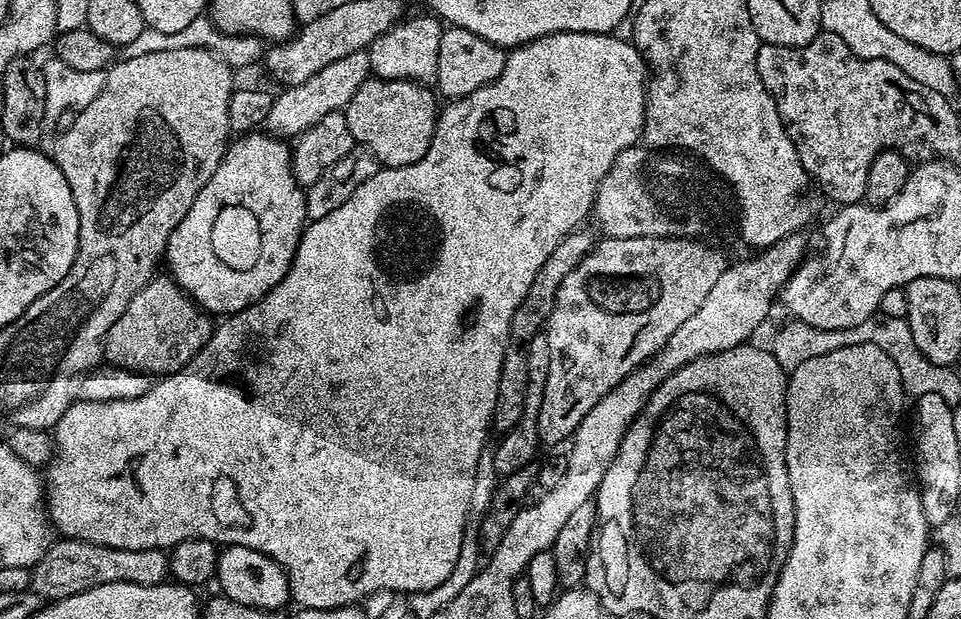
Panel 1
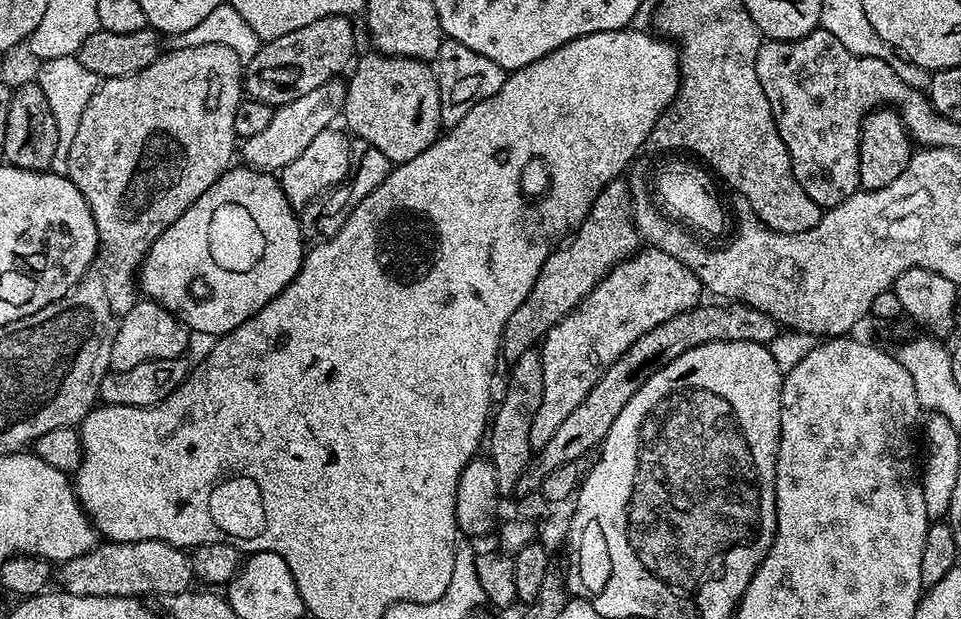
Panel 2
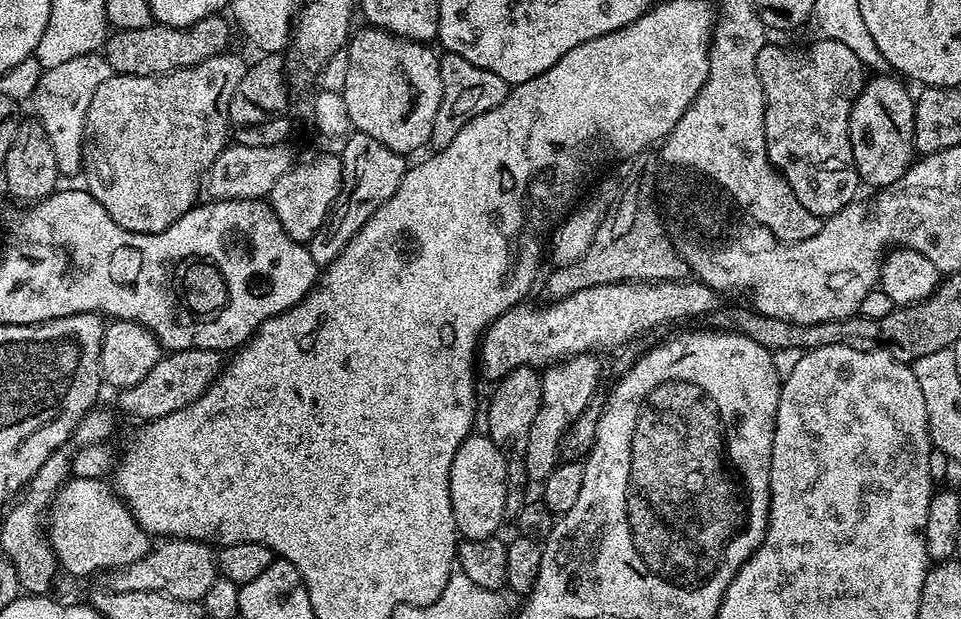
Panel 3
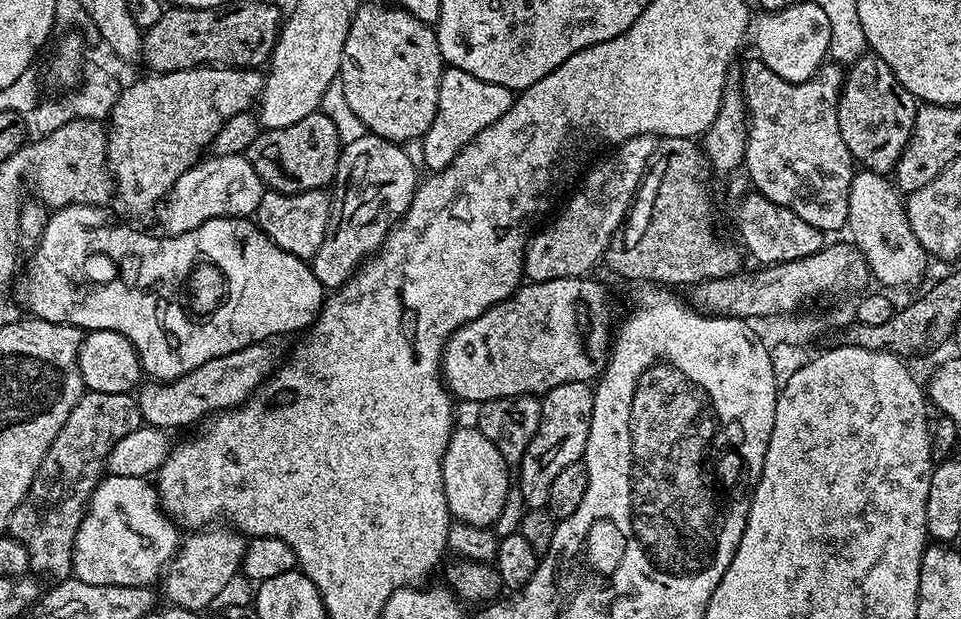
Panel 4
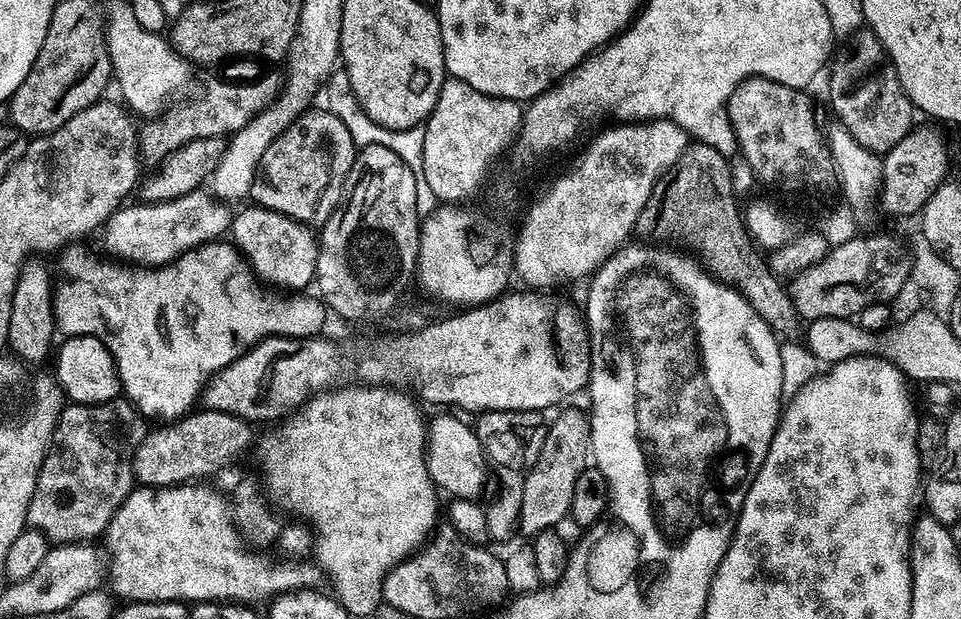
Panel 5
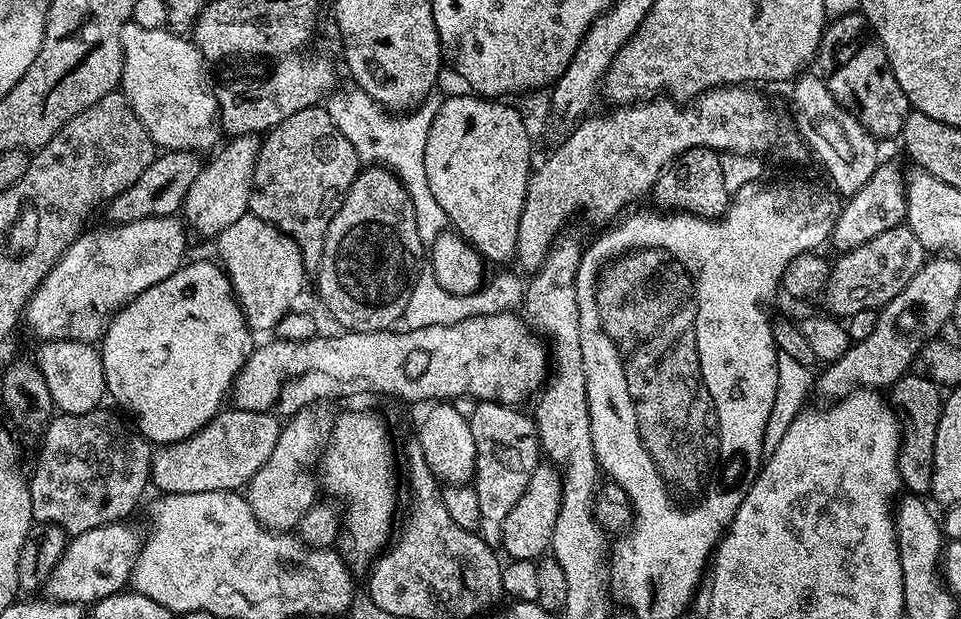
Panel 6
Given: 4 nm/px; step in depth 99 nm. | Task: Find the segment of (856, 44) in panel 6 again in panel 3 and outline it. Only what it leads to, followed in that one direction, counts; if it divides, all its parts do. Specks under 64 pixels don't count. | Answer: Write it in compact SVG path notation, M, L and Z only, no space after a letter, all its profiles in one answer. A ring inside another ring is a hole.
M876 74L865 83L860 97L854 102L850 110L850 146L854 150L856 173L860 176L861 185L869 184L872 190L889 188L902 174L906 174L908 167L914 163L916 150L916 101L913 93L908 93L909 85L903 79L892 74Z

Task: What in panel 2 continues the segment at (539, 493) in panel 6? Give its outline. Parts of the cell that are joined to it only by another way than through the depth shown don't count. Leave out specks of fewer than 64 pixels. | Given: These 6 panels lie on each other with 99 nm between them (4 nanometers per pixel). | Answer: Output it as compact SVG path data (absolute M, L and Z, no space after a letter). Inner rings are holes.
M651 246L637 251L621 264L615 264L608 274L596 283L587 300L581 300L569 316L563 316L539 345L538 351L542 358L542 402L534 414L534 422L530 422L532 449L540 449L546 446L546 442L550 442L550 438L554 438L554 430L562 426L562 421L573 410L578 410L582 398L590 394L598 378L618 357L626 354L626 350L630 350L630 346L634 346L634 342L638 342L642 334L654 330L654 326L662 326L662 322L686 310L697 307L702 300L700 292L702 293L700 279L689 268L678 262L678 258Z

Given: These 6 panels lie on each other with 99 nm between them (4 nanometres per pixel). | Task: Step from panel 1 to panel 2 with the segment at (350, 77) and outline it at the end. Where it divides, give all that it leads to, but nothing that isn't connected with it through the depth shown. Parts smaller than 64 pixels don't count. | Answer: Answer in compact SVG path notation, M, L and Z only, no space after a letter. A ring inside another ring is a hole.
M343 79L327 80L322 82L322 86L310 90L310 94L302 94L302 98L294 98L294 102L279 105L273 111L270 126L266 126L266 130L247 137L243 141L243 163L250 168L275 173L290 162L294 162L294 158L298 158L298 154L302 154L302 150L310 146L313 138L322 134L322 130L331 128L337 123L336 120L344 111L347 89L348 85Z

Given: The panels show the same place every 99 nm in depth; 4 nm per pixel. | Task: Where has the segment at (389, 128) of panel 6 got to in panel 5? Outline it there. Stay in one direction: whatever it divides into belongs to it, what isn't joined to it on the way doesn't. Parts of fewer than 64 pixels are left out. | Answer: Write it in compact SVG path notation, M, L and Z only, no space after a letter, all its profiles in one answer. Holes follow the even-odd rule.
M337 70L328 77L326 81L326 93L328 92L328 101L326 107L328 111L337 116L346 130L350 130L350 138L354 138L354 142L360 148L365 148L371 144L378 146L386 146L392 148L394 154L398 154L398 158L402 158L410 166L410 170L414 174L414 186L416 187L416 201L418 202L418 210L421 217L429 216L430 213L438 207L438 201L434 190L430 190L430 185L426 182L426 169L422 166L422 142L424 141L424 129L407 128L401 132L392 132L389 128L383 128L374 123L368 115L362 110L362 106L358 102L358 98L354 94L354 90L348 81L348 73L343 70Z

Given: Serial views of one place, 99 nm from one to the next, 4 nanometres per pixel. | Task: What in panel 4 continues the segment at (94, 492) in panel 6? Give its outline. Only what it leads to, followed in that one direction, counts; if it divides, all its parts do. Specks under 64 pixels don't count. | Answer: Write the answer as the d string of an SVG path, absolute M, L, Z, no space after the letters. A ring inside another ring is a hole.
M85 391L78 398L70 418L58 430L58 438L54 438L46 458L42 458L24 501L10 514L7 535L26 546L28 567L37 577L49 576L49 581L59 582L72 576L72 549L76 547L78 526L89 498L105 475L110 450L141 424L135 395Z

